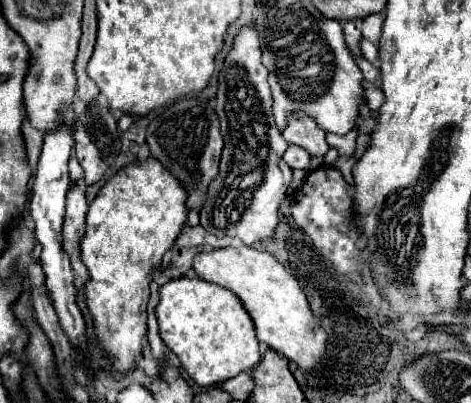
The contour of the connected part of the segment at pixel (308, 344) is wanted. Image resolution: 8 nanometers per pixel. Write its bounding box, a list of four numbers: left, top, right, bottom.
[194,246,328,372]

